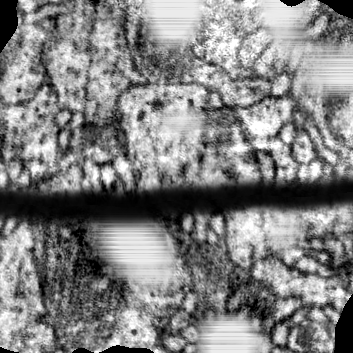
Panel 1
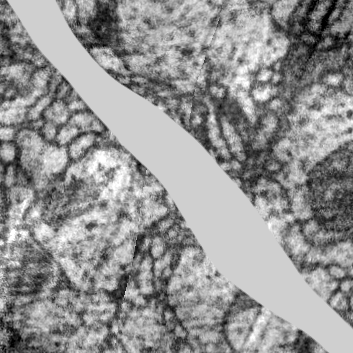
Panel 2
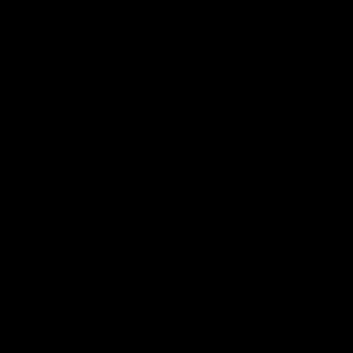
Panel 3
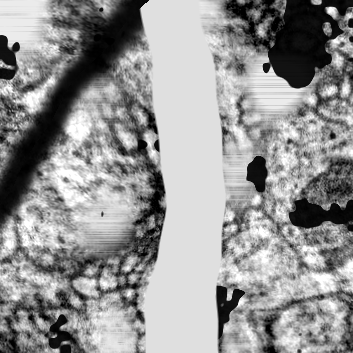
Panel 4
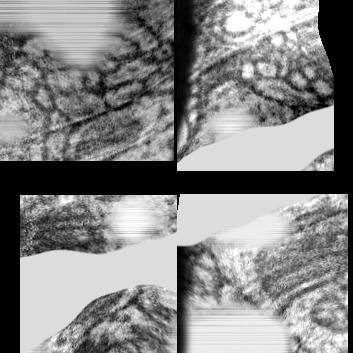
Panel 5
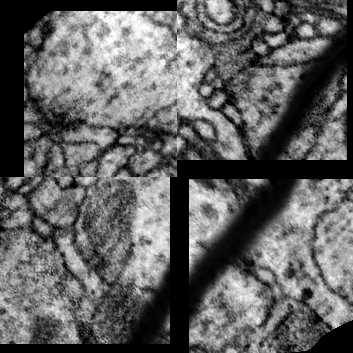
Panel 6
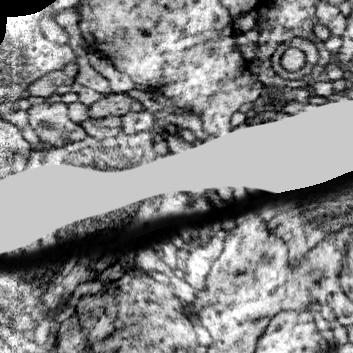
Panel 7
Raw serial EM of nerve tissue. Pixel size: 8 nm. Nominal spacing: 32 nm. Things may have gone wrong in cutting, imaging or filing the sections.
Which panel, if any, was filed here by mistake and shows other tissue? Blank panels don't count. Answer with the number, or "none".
none

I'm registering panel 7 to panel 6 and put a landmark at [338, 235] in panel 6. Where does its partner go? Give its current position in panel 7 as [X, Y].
[284, 339]

